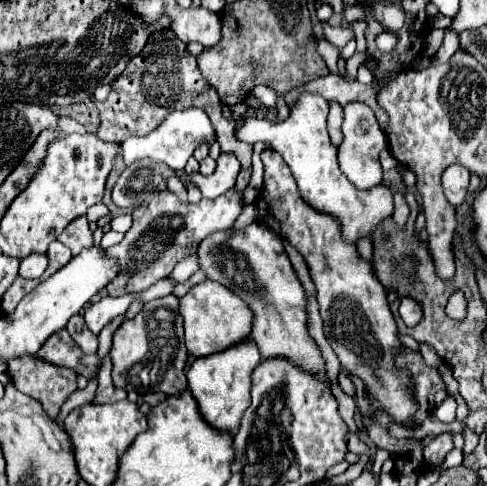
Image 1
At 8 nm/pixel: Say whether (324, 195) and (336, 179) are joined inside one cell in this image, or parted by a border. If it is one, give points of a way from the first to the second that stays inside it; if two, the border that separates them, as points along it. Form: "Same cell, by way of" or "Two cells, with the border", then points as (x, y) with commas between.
Same cell, by way of (332, 190)

